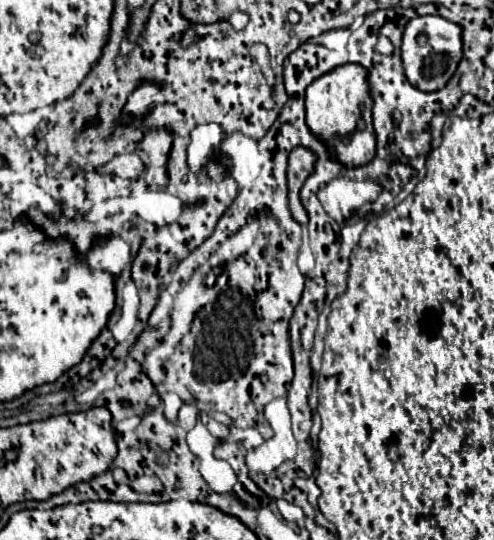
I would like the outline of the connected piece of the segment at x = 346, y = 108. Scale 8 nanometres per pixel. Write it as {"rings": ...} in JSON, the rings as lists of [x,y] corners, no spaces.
{"rings":[[[344,64],[344,66],[338,66],[326,74],[322,74],[318,80],[314,80],[308,88],[306,88],[306,124],[308,128],[312,130],[312,134],[316,134],[320,140],[324,140],[332,150],[334,150],[334,156],[346,164],[346,166],[362,166],[366,162],[370,162],[374,156],[376,156],[376,134],[374,134],[374,128],[372,128],[372,100],[370,100],[370,82],[366,80],[366,68],[362,68],[360,64]]]}

